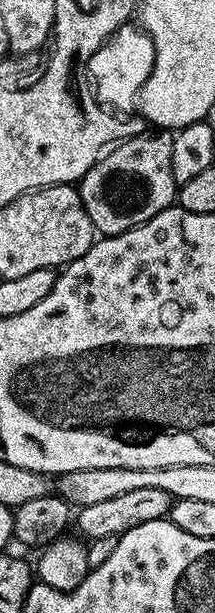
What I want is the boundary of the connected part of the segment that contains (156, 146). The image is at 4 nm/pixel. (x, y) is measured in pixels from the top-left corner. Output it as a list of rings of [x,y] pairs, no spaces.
[[[167,131],[139,133],[119,146],[108,148],[77,182],[81,203],[93,219],[96,234],[115,237],[129,231],[176,204],[177,186],[173,179],[173,136]]]

